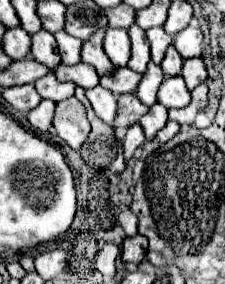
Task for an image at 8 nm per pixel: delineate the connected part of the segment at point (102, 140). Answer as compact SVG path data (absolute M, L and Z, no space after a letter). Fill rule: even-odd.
M75 89L75 97L85 105L87 109L87 117L91 123L91 133L89 139L85 141L83 149L81 149L81 157L87 159L101 169L111 169L113 173L123 173L125 171L125 159L123 159L123 149L121 143L115 137L115 131L111 125L99 121L99 117L93 113L89 99L85 97L85 89Z

